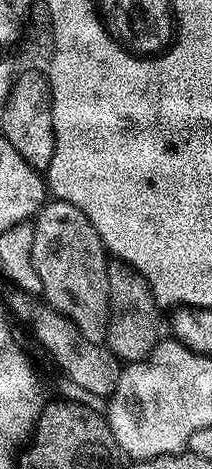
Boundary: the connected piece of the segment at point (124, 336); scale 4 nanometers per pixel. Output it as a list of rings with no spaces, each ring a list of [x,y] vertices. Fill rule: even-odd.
[[[112,262],[108,266],[108,331],[106,344],[113,357],[121,356],[121,361],[143,361],[151,357],[158,343],[156,336],[156,314],[152,302],[154,293],[135,268],[123,263]]]

